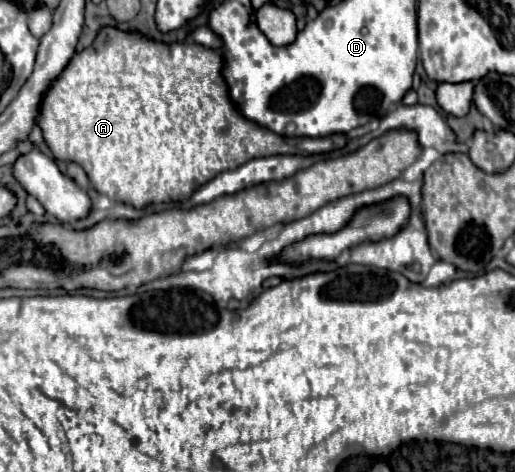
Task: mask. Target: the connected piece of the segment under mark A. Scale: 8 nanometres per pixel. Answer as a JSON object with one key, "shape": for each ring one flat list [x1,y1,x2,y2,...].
{"shape":[[138,31,122,35,124,37,118,37,118,41,106,43,106,51,86,47,76,53,70,59,70,65,66,65,66,73,50,85,50,93,46,93,46,101,42,101,36,121,54,159,78,163,100,195,136,209,142,209,148,203,186,199,214,175,260,157,260,137,262,157,300,153,298,137,290,139,276,135,270,129,260,129,234,109,220,73,222,59,214,49,196,43,162,43]]}

